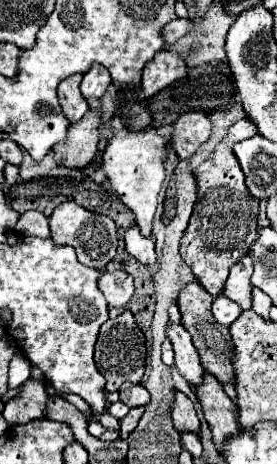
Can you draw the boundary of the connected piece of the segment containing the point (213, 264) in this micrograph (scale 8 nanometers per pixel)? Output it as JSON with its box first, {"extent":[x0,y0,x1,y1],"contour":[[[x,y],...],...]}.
{"extent":[180,118,258,296],"contour":[[[248,118],[232,124],[224,140],[216,146],[216,150],[198,166],[194,168],[196,178],[196,194],[198,200],[194,204],[194,212],[190,216],[188,228],[182,236],[180,256],[190,266],[196,280],[210,296],[220,296],[224,282],[228,278],[230,266],[234,266],[244,254],[250,252],[254,240],[258,238],[258,200],[248,192],[244,184],[244,174],[232,154],[232,146],[240,140],[256,136],[258,130],[252,126]]]}

